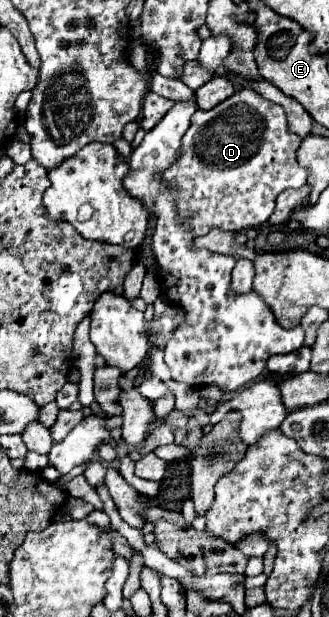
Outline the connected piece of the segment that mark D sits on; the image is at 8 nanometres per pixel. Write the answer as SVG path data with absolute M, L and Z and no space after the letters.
M243 88L239 92L235 92L231 98L227 98L223 104L217 104L215 108L211 110L197 110L191 118L191 126L187 130L187 134L183 136L183 152L181 152L181 158L165 172L165 178L169 182L175 184L173 192L175 192L175 198L177 198L177 206L179 206L179 214L181 216L191 216L191 228L197 236L203 236L203 234L209 234L213 228L219 228L219 230L231 230L231 232L237 232L237 230L243 230L243 228L251 228L251 226L259 226L263 222L269 220L269 216L273 214L275 210L275 198L279 196L279 192L283 192L285 188L301 188L307 180L307 170L301 168L295 160L295 152L301 144L301 138L295 136L289 128L287 128L287 118L285 118L285 112L281 106L265 100L263 96L259 96L257 92L249 90L249 88Z

